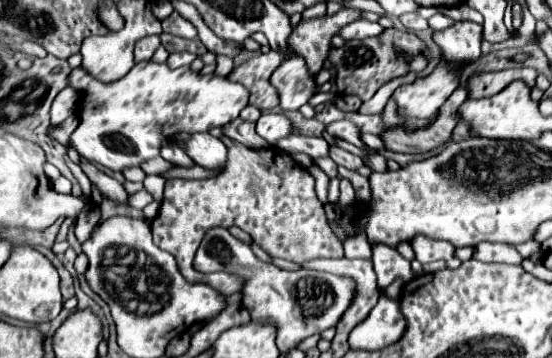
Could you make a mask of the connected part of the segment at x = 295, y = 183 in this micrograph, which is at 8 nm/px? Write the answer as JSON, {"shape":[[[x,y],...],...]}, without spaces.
{"shape":[[[223,137],[229,149],[227,167],[215,179],[167,179],[159,215],[153,219],[153,241],[177,259],[181,275],[189,283],[205,283],[223,295],[239,289],[229,287],[229,277],[201,275],[193,269],[193,257],[203,237],[213,227],[237,225],[271,257],[303,263],[317,257],[343,257],[343,245],[327,223],[323,203],[315,195],[315,181],[285,153],[277,149],[247,149]]]}

